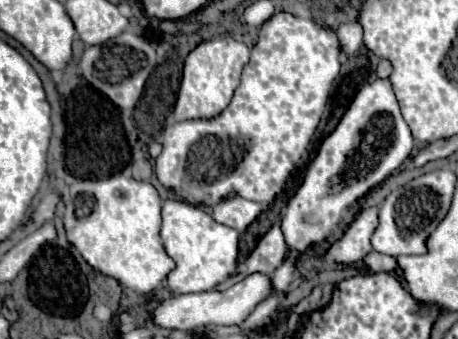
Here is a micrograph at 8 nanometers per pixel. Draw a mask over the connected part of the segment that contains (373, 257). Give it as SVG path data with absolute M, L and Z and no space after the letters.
M370 251L362 261L370 271L386 271L386 273L396 271L396 259L388 257L388 255L382 255L378 251Z

